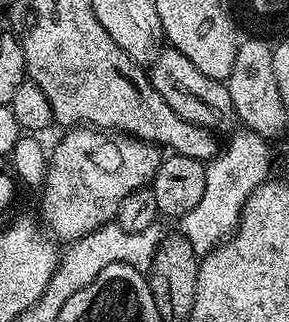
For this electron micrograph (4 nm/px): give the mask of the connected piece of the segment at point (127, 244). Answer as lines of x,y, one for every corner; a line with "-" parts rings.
108,224
89,232
84,238
78,238
77,241
66,247
67,252
65,250
60,257
59,266
53,272
52,279
45,288
45,293
73,294
73,292
81,292
81,288
85,288
85,284
93,284
95,277
109,264
129,264
138,270
150,271
155,249
159,247
161,241
159,229
158,225
154,225
144,230
125,232
125,228
121,228
118,224

